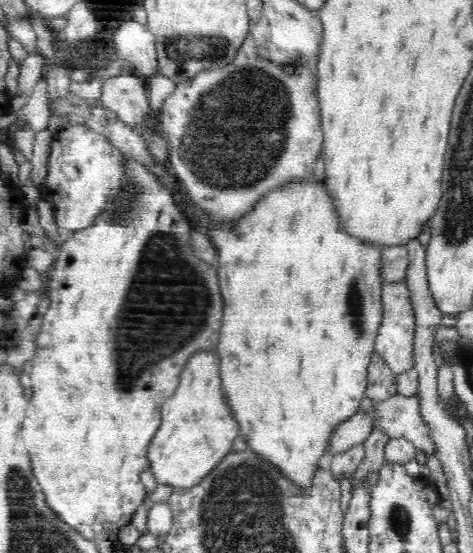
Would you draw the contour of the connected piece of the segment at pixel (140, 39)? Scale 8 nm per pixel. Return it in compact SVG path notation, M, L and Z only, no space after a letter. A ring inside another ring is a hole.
M129 20L113 30L111 47L133 66L132 74L147 82L159 73L156 41L147 27Z

